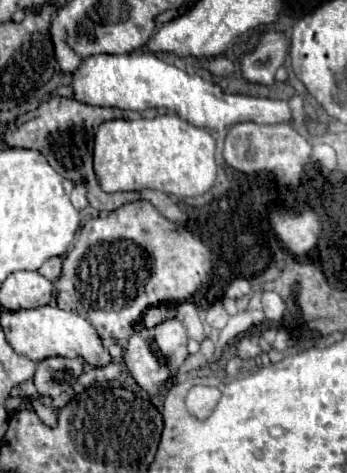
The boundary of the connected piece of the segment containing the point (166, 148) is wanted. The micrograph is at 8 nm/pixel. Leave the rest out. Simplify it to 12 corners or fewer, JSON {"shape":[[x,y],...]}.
{"shape":[[176,114],[96,132],[104,192],[190,198],[216,180],[216,142]]}

